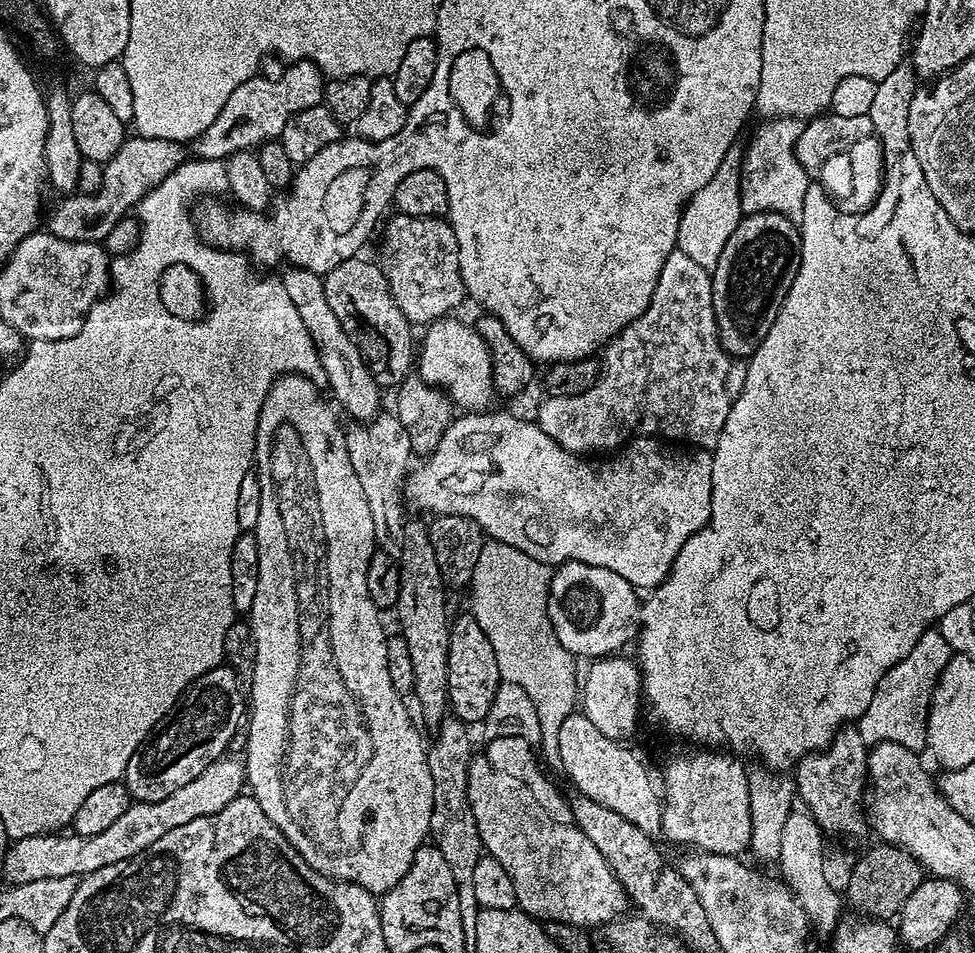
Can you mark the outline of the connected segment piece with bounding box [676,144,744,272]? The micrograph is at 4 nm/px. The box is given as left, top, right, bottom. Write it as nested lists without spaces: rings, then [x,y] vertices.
[[[735,144],[726,152],[726,158],[713,177],[688,200],[679,220],[677,249],[684,254],[690,254],[690,258],[698,263],[698,266],[709,272],[716,268],[727,239],[744,215],[741,206],[742,164],[743,147]]]

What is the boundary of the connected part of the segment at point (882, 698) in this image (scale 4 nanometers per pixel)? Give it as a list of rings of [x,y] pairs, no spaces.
[[[901,660],[893,665],[880,680],[878,690],[872,694],[872,701],[860,715],[858,731],[865,745],[892,742],[914,753],[923,753],[928,742],[926,689],[929,684],[928,679],[916,678],[910,670],[904,670]]]

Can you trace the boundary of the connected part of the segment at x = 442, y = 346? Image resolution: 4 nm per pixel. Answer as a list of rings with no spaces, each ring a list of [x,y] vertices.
[[[452,314],[441,316],[423,329],[424,342],[418,350],[418,374],[428,384],[443,388],[457,409],[479,412],[487,409],[494,397],[492,359],[486,342],[482,342],[475,327],[456,318]]]

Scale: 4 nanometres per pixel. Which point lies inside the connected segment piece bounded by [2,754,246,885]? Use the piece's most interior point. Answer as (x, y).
(48, 856)

